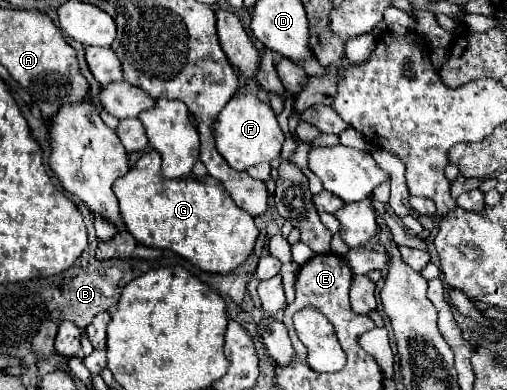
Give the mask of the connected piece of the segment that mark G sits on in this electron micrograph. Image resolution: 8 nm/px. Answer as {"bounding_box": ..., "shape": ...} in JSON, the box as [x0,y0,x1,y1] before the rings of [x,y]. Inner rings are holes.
{"bounding_box":[112,151,258,273],"shape":[[[146,151],[142,157],[136,161],[136,165],[122,177],[116,179],[112,185],[118,201],[120,201],[120,213],[124,219],[126,229],[132,233],[132,237],[146,245],[146,247],[156,247],[156,249],[170,249],[182,257],[186,257],[190,263],[200,267],[202,271],[208,273],[230,273],[234,271],[240,263],[246,261],[246,257],[252,253],[252,247],[258,237],[258,227],[254,225],[254,219],[250,213],[240,209],[232,197],[226,193],[222,183],[210,175],[196,179],[196,177],[186,177],[186,179],[166,179],[162,177],[162,159],[158,153]]]}

